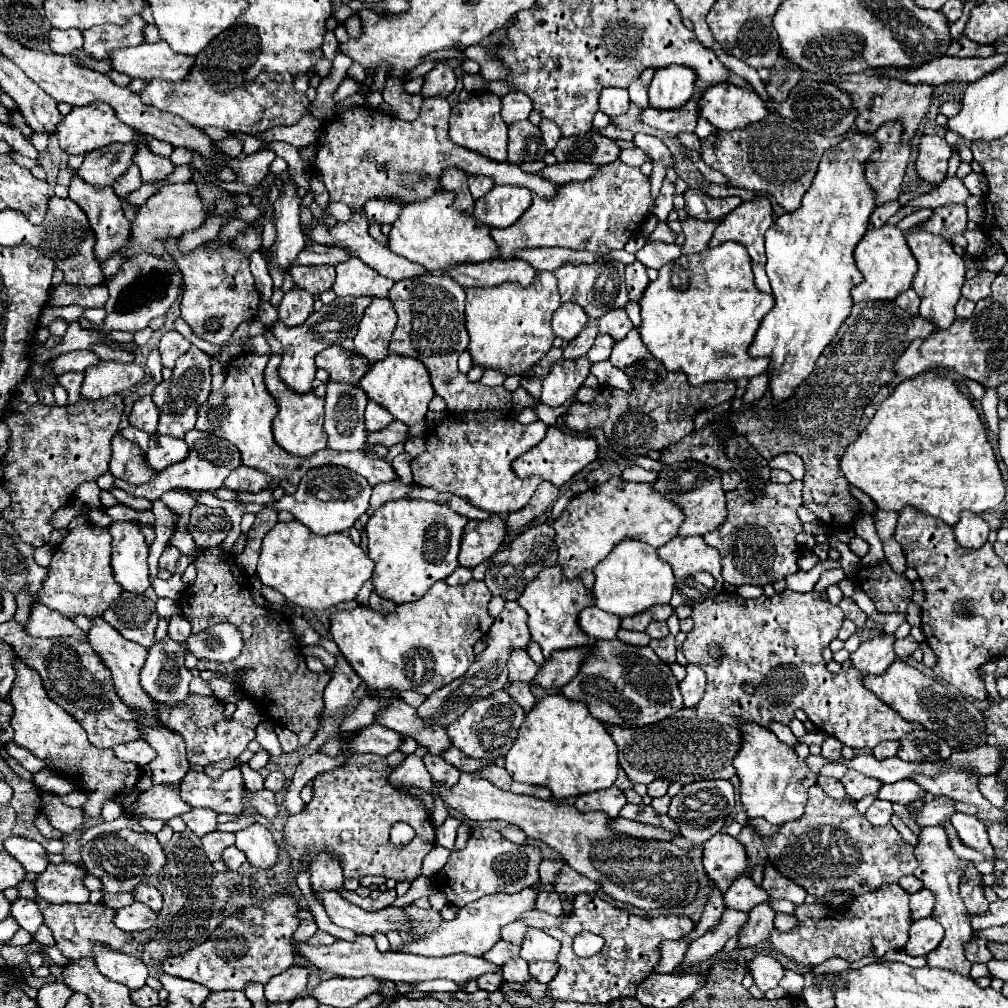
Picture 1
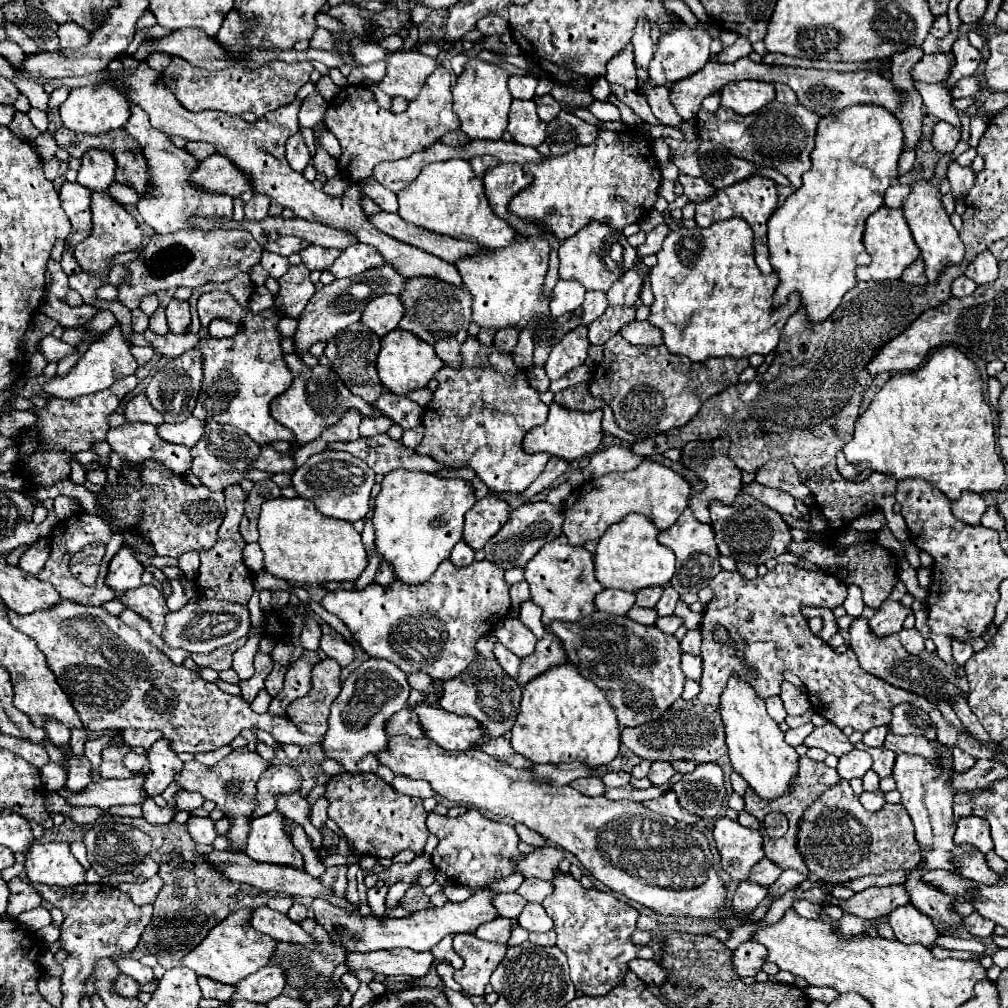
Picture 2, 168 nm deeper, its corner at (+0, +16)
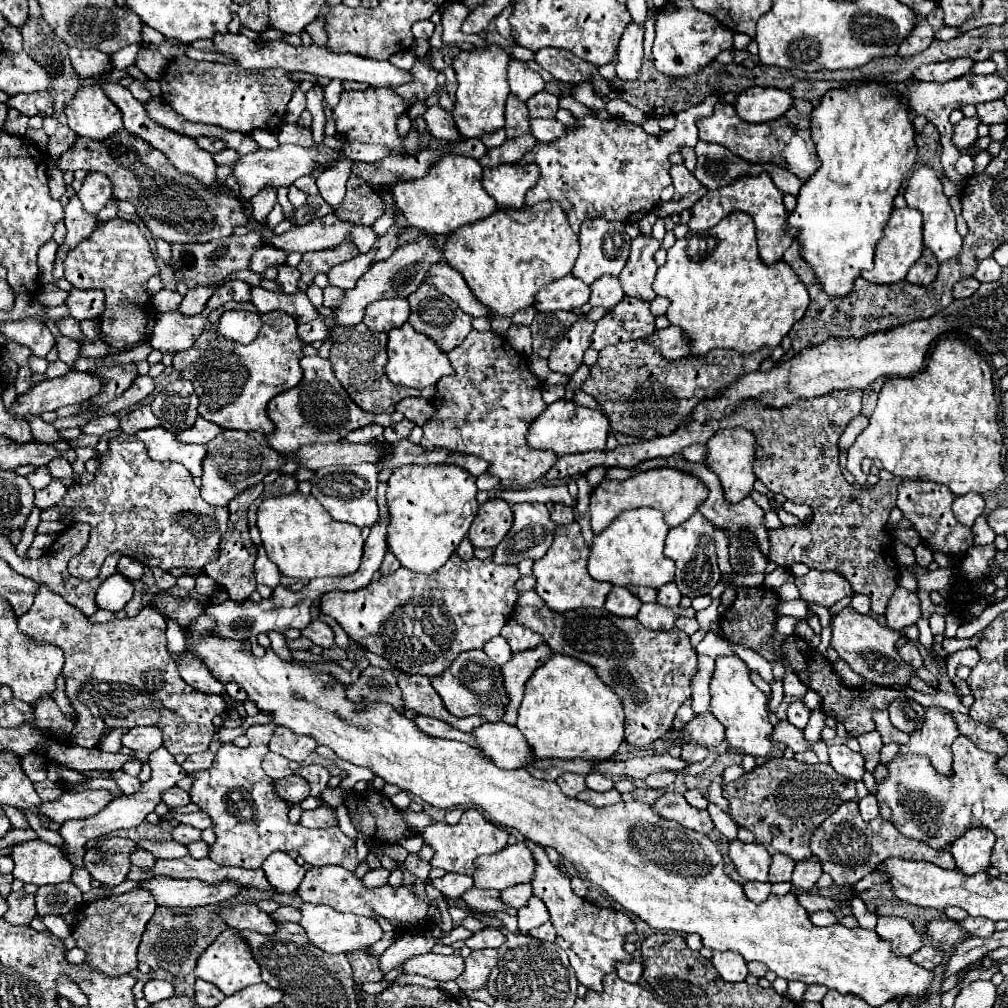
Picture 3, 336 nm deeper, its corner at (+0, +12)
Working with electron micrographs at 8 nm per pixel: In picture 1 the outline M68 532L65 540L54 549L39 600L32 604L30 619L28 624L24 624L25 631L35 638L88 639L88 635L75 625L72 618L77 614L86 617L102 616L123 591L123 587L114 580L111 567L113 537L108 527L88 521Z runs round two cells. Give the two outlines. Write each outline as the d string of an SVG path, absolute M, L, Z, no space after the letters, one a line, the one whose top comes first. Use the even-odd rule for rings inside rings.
M84 522L68 530L67 537L54 549L49 573L42 584L38 599L46 608L60 612L69 619L77 614L102 616L107 607L121 595L123 587L114 580L111 567L113 537L108 527Z
M40 601L32 604L28 624L24 624L25 631L35 638L72 638L76 640L88 639L88 635L75 625L72 619L62 616L60 612L46 608Z

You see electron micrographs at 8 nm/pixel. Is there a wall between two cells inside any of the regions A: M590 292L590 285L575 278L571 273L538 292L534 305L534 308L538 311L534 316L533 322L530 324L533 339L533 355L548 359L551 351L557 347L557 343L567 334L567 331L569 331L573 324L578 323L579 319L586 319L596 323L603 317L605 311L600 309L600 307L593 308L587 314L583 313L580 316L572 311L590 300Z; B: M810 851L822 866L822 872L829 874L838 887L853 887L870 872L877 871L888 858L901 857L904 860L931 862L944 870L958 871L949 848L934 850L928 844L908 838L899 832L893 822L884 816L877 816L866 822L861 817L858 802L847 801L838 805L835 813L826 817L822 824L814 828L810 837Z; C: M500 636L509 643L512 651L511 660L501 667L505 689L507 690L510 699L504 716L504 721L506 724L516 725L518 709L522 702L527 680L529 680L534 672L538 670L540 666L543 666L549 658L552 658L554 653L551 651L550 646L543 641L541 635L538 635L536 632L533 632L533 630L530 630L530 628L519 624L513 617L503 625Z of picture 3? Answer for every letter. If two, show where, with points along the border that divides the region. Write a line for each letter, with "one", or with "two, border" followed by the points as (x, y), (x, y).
A: two, border (538, 311), (555, 311), (559, 309), (571, 311)
B: one
C: two, border (543, 642), (536, 647), (512, 653)

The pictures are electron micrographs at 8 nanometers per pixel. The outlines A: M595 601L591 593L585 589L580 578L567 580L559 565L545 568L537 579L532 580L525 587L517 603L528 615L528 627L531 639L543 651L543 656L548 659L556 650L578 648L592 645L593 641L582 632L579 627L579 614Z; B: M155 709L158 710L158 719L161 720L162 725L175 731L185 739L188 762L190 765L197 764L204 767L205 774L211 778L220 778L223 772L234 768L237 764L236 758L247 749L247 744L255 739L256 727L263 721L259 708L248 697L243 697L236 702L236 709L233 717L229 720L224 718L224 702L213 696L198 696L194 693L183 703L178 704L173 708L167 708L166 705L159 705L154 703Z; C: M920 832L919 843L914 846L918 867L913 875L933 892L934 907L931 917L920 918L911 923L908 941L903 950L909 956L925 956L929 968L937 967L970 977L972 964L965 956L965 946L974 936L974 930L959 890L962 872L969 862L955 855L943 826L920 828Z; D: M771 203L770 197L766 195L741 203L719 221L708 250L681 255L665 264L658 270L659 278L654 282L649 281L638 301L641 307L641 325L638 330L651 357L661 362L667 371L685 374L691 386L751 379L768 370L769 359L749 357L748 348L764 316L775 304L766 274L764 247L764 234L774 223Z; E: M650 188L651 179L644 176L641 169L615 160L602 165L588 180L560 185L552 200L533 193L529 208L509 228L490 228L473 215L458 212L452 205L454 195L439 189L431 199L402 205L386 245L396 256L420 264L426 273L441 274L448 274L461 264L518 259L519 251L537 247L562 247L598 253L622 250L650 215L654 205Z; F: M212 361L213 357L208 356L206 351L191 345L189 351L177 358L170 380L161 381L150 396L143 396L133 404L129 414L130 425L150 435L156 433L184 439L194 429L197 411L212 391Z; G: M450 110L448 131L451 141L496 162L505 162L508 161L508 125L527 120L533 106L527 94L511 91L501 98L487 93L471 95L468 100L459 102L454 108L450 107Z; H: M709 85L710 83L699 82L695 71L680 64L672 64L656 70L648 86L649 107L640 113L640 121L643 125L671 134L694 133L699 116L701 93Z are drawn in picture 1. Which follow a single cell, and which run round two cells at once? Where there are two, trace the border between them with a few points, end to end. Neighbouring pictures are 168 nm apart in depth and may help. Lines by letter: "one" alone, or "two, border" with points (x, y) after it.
A: one
B: two, border (235, 759), (220, 759), (208, 763), (204, 767)
C: two, border (929, 917), (932, 917), (941, 926), (943, 935), (936, 946), (924, 955)
D: two, border (710, 247), (725, 240), (740, 243), (750, 258), (754, 285), (760, 291), (771, 295)
E: two, border (490, 228), (490, 238), (496, 245), (494, 258)
F: two, border (151, 395), (151, 399), (159, 412), (156, 432)
G: two, border (501, 98), (500, 115), (507, 125)
H: two, border (699, 82), (695, 86), (691, 98), (680, 107), (672, 110), (649, 107)

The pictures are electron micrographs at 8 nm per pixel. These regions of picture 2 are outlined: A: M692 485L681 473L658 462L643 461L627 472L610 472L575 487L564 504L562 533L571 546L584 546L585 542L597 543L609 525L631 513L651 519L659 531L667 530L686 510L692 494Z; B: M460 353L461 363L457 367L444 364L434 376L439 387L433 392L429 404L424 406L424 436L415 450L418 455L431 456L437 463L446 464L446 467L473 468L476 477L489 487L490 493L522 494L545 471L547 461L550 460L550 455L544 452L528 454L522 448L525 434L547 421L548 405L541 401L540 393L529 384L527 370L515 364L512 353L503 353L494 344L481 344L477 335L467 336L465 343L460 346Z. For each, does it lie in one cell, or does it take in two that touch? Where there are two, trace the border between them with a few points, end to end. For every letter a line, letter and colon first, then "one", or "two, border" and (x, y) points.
A: one
B: one

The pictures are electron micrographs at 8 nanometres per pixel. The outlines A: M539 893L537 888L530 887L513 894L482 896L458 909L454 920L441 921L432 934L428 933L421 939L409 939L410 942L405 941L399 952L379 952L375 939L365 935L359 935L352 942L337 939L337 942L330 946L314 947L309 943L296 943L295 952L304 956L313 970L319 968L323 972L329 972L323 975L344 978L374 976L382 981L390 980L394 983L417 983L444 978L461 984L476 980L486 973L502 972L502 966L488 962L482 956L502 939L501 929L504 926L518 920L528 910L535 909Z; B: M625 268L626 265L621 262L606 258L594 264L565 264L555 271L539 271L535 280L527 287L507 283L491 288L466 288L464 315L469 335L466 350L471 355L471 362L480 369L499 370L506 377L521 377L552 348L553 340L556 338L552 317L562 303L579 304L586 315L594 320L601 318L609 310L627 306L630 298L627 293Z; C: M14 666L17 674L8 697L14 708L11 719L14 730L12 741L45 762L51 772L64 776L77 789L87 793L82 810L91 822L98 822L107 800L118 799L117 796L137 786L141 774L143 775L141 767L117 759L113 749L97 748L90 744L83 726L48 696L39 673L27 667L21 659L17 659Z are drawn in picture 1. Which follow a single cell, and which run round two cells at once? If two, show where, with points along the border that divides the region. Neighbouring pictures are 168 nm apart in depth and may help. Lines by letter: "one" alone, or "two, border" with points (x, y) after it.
A: two, border (399, 951), (432, 956), (462, 952), (481, 957)
B: two, border (552, 271), (557, 283), (559, 301), (561, 303)
C: one

